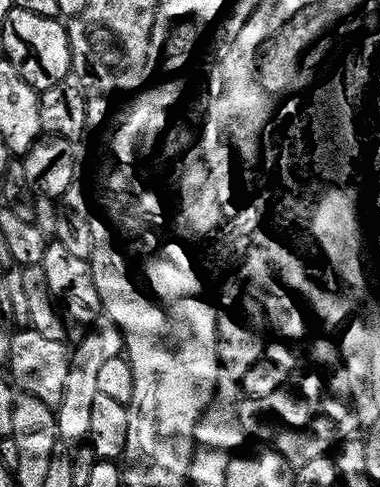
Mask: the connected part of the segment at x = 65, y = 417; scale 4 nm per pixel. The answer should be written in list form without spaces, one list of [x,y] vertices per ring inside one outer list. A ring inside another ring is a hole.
[[[96,323],[85,332],[81,341],[75,342],[68,359],[66,384],[62,390],[62,403],[55,406],[56,431],[61,442],[80,443],[90,431],[90,410],[94,407],[94,395],[98,395],[98,370],[109,359],[121,356],[124,339],[119,329],[111,323]]]

